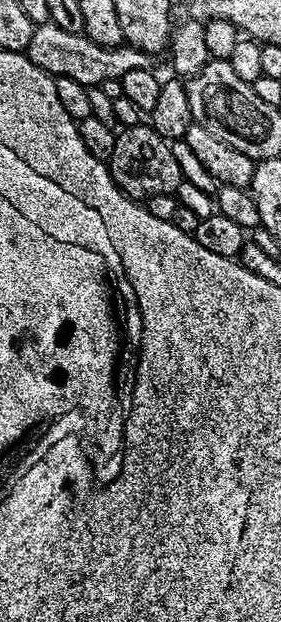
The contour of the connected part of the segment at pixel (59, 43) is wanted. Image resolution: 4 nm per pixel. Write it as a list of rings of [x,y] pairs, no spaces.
[[[52,23],[38,24],[31,35],[31,43],[27,50],[27,56],[31,63],[38,65],[45,73],[54,78],[67,77],[75,79],[77,83],[83,83],[87,87],[101,87],[104,81],[120,82],[127,71],[136,69],[148,69],[151,65],[150,54],[142,49],[134,48],[126,43],[118,45],[116,49],[105,49],[99,43],[95,43],[84,33],[72,33],[63,31],[63,27]]]

